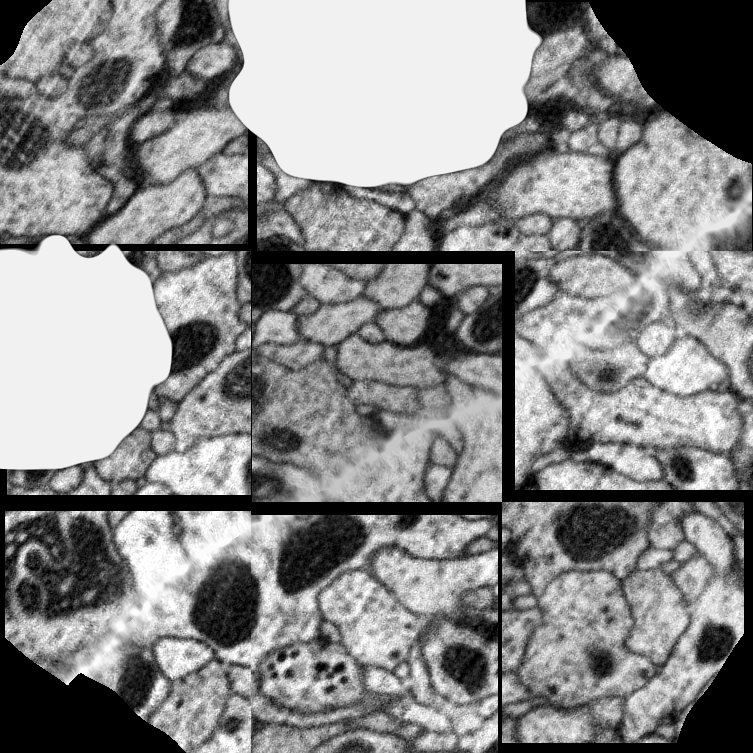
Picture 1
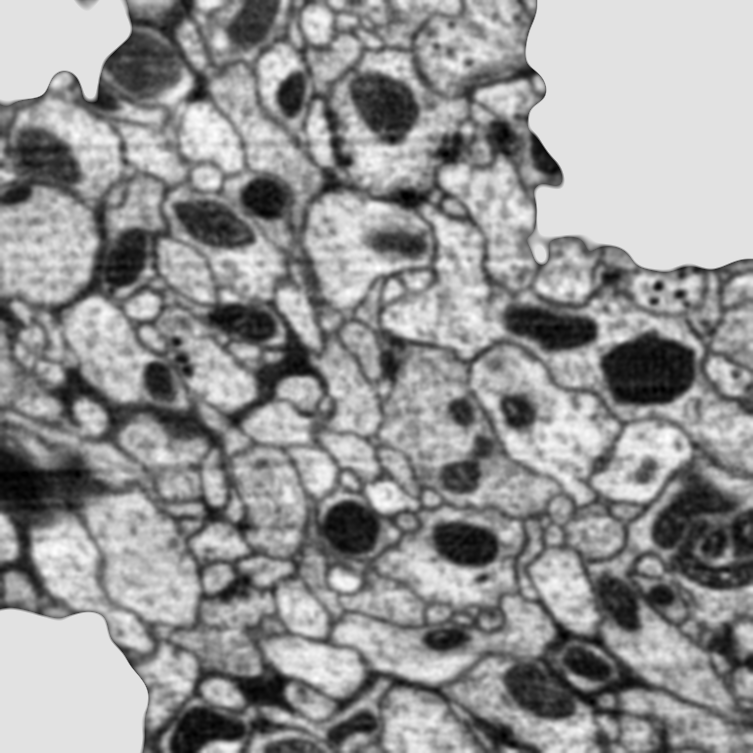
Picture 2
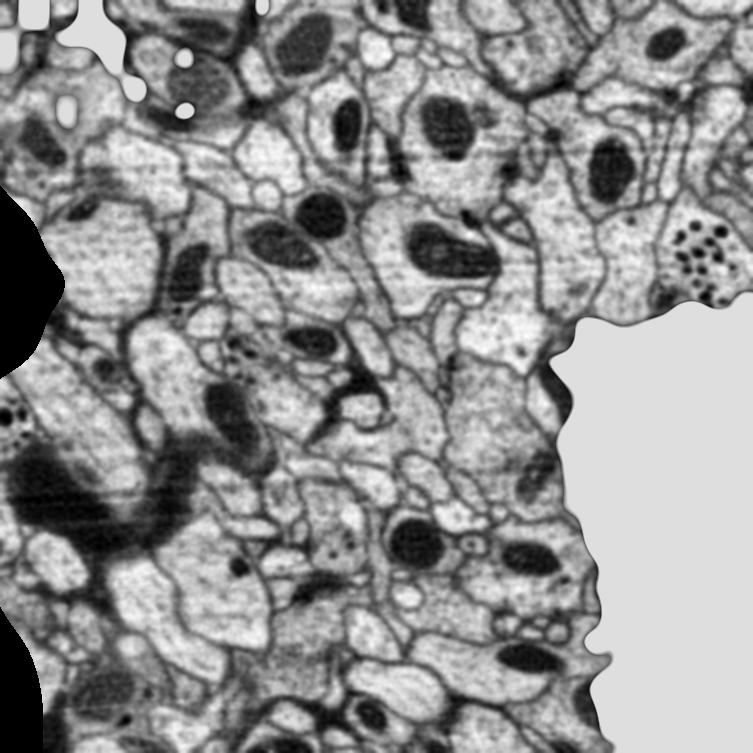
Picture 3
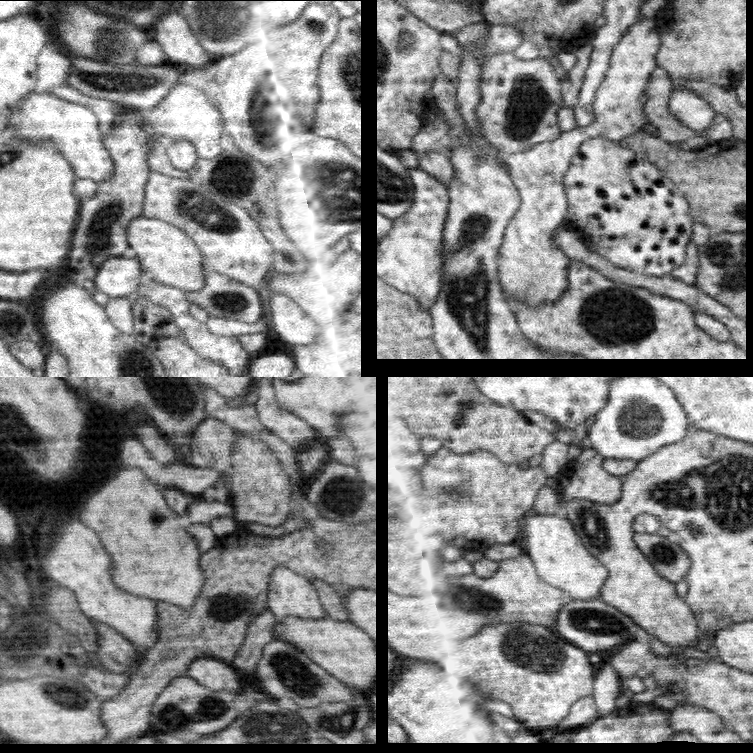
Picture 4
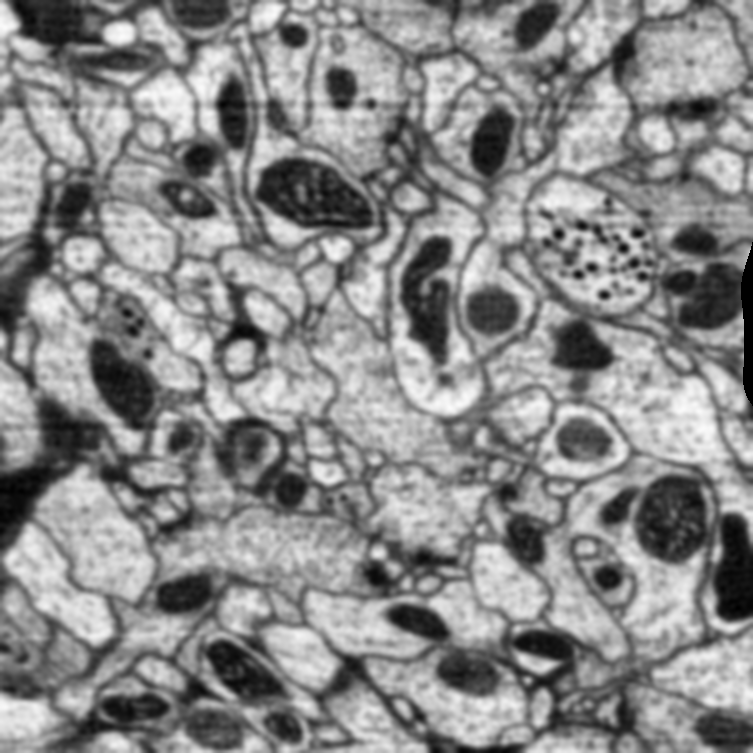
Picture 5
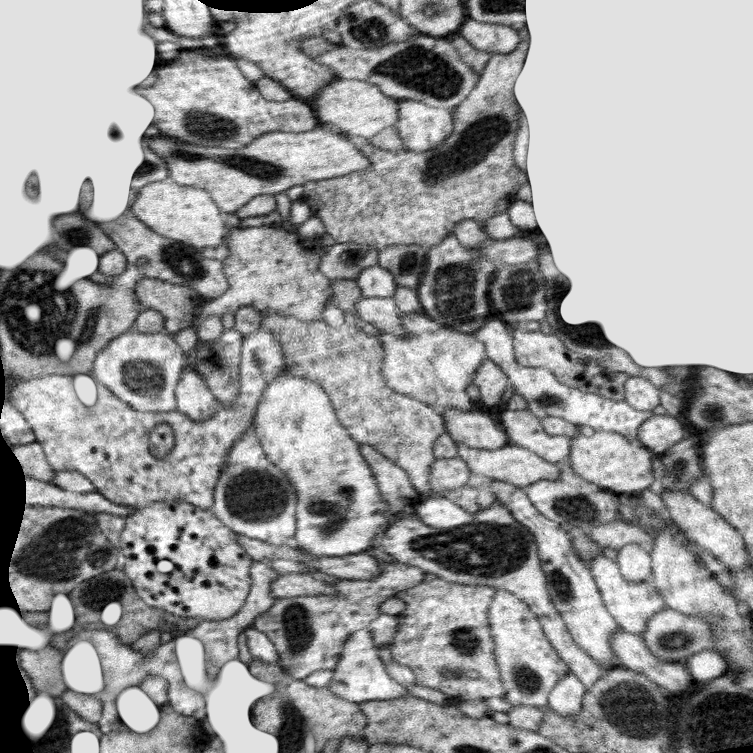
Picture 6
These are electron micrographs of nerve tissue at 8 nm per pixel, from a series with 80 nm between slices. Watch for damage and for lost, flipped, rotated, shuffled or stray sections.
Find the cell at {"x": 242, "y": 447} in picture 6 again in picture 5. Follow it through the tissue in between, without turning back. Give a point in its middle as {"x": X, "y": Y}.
{"x": 495, "y": 307}

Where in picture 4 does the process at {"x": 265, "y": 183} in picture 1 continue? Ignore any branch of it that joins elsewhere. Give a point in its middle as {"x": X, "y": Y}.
{"x": 290, "y": 595}

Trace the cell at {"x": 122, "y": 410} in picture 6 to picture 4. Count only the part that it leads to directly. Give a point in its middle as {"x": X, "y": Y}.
{"x": 730, "y": 391}

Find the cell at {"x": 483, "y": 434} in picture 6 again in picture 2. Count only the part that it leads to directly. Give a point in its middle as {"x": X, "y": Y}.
{"x": 295, "y": 303}

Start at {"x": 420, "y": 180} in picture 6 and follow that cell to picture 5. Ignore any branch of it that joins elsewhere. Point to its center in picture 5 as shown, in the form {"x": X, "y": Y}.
{"x": 262, "y": 546}

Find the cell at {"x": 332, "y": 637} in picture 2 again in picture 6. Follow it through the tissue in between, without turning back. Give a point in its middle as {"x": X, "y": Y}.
{"x": 277, "y": 161}

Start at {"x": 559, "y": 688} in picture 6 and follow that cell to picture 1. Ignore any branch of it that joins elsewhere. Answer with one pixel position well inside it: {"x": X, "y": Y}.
{"x": 723, "y": 617}

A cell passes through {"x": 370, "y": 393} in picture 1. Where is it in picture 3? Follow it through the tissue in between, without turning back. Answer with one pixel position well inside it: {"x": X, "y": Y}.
{"x": 405, "y": 343}

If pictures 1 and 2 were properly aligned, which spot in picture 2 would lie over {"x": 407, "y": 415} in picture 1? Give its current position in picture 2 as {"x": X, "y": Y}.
{"x": 371, "y": 338}

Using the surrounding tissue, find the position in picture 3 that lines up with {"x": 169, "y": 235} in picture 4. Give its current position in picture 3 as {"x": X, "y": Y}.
{"x": 257, "y": 275}

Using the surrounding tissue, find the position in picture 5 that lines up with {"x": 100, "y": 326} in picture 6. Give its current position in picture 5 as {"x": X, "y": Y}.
{"x": 614, "y": 493}

